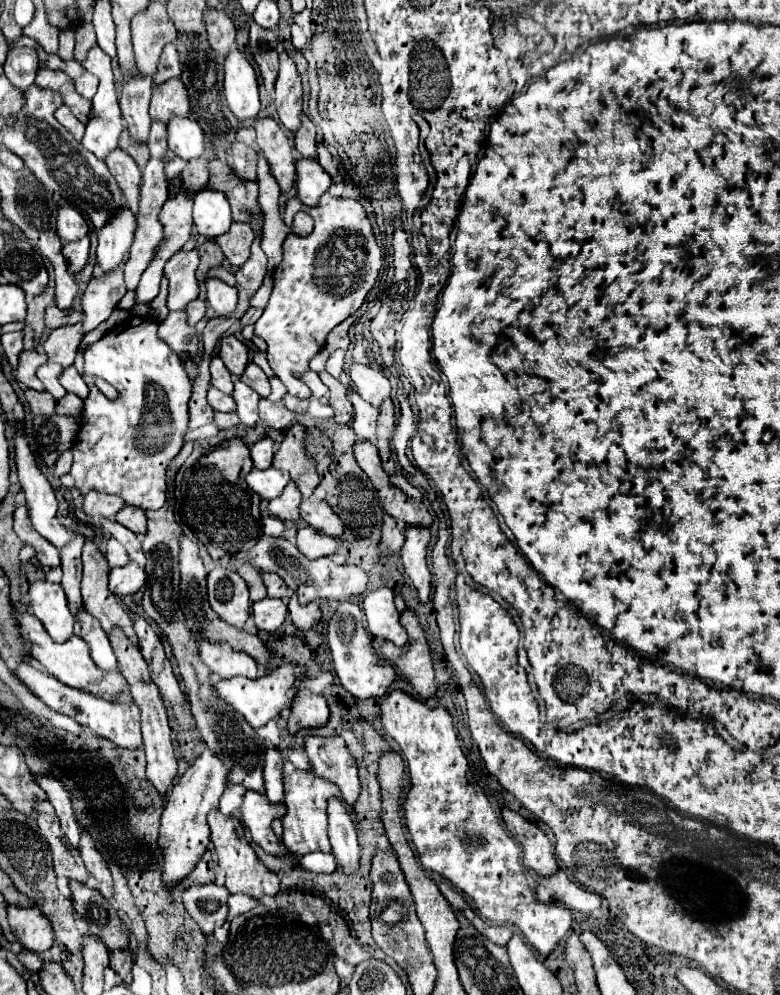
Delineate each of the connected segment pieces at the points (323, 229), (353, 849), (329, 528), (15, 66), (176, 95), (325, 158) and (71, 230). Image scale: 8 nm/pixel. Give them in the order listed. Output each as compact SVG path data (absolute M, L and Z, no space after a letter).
M325 194L319 208L307 208L297 198L291 198L285 210L287 226L293 224L293 216L299 210L313 218L315 228L305 238L293 232L287 234L283 262L275 268L275 286L261 318L255 322L255 334L267 342L269 364L287 392L311 398L311 390L301 382L301 374L309 370L309 360L323 350L329 332L365 302L381 270L381 250L367 212L357 200Z
M331 800L329 804L329 840L333 846L333 856L337 858L337 868L347 876L359 872L361 846L357 842L357 832L353 818L343 812L341 800Z
M301 502L301 518L309 524L315 526L317 530L329 534L329 536L341 536L343 532L343 522L339 516L331 510L327 502Z
M13 48L5 60L7 78L17 84L17 88L27 90L35 82L35 74L39 70L39 60L33 48Z
M169 80L153 88L149 114L153 120L167 124L175 116L189 116L189 98L181 80Z
M323 144L317 146L317 160L319 160L319 164L323 166L323 170L329 172L329 176L333 178L333 182L343 182L343 176L341 176L341 172L339 172L339 166L337 166L335 158L331 156L331 152L329 152Z
M61 208L57 214L57 236L61 238L63 244L81 240L87 236L89 228L85 218L75 210L75 208Z

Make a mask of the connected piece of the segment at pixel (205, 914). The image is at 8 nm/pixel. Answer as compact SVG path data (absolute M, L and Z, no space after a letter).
M215 884L189 886L183 890L183 906L205 934L211 934L215 928L223 926L227 914L227 898L229 892Z

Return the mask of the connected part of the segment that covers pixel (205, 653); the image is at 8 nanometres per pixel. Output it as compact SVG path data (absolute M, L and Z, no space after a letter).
M207 640L199 642L199 656L209 666L209 670L219 678L257 678L257 664L251 656L243 652L235 652L225 644L207 644Z

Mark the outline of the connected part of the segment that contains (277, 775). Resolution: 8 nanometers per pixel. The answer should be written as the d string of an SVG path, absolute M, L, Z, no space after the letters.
M267 744L265 748L265 766L263 766L263 778L265 778L265 796L271 804L283 804L283 768L285 768L287 756L283 750Z

